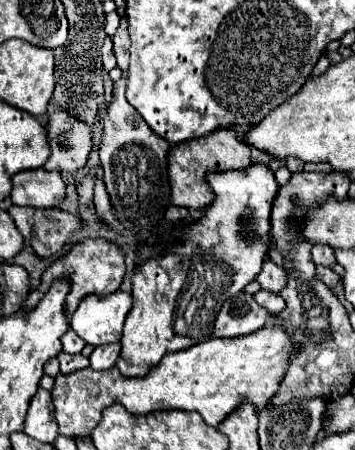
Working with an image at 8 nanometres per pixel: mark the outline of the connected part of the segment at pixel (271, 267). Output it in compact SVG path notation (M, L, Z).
M266 260L266 262L262 264L262 272L258 274L256 280L260 282L260 286L262 286L264 290L280 292L280 290L284 288L284 284L286 284L286 272L284 272L280 266L276 266L274 262Z

